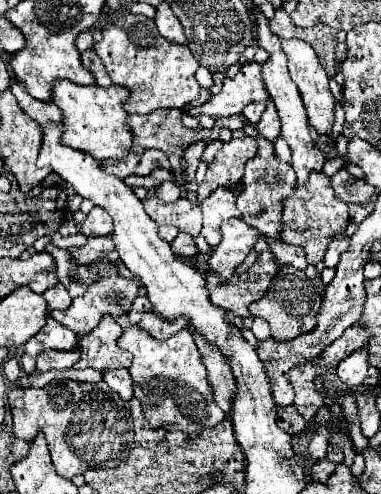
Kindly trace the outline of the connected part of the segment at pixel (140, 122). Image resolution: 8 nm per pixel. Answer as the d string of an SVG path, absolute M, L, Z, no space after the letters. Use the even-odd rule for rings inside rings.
M156 110L156 112L150 112L150 114L146 114L146 116L130 114L130 116L126 118L126 122L128 122L130 132L132 132L132 148L130 148L128 156L122 158L122 160L102 160L100 164L102 164L104 172L110 172L110 174L114 174L114 176L118 176L118 178L126 178L128 174L132 174L132 168L134 168L134 164L138 162L138 158L142 156L144 150L148 150L148 148L158 148L158 150L162 150L162 152L168 156L168 160L170 160L170 164L172 164L172 168L174 168L172 180L180 184L180 182L186 178L186 172L180 170L180 166L184 166L184 152L186 152L186 148L192 144L192 140L196 138L196 130L186 128L186 126L182 124L182 112L180 112L180 110Z

